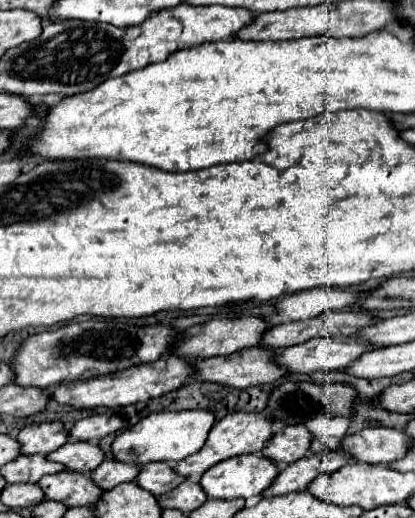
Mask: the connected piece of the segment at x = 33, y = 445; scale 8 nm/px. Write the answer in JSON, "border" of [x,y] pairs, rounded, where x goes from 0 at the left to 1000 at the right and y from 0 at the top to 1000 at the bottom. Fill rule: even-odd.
{"border":[[[145,813],[82,817],[82,820],[58,824],[43,836],[43,851],[53,855],[58,878],[82,878],[82,875],[116,878],[116,875],[135,871],[140,863],[159,859],[164,828]]]}

